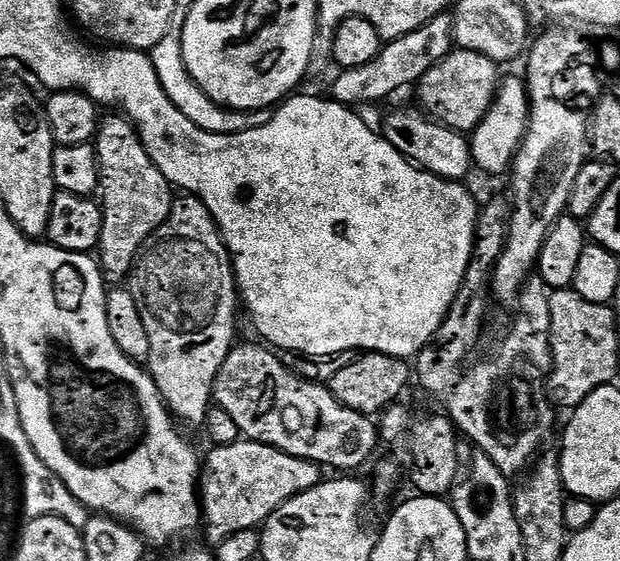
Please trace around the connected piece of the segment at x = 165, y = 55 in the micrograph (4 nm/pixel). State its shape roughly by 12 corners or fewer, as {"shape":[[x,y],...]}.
{"shape":[[183,42],[149,52],[169,102],[213,134],[265,126],[267,110],[236,112],[210,100],[189,74]]}

